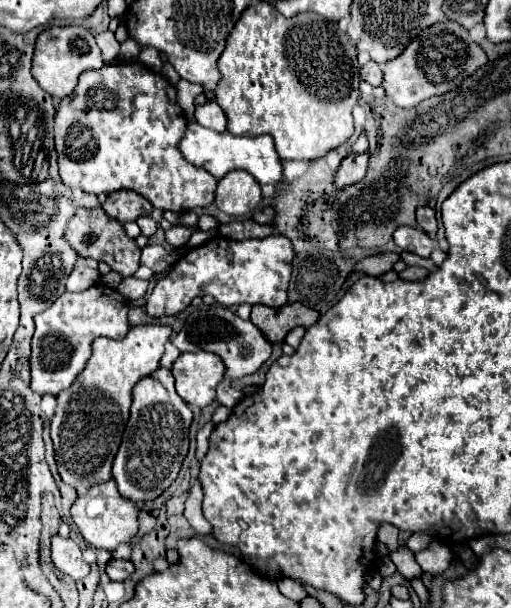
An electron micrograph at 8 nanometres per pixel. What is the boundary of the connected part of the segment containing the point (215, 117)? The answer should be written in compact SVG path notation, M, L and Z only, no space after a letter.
M206 101L204 105L196 105L194 119L196 119L196 123L200 123L202 127L208 127L212 131L218 131L218 133L226 131L226 115L216 101Z

